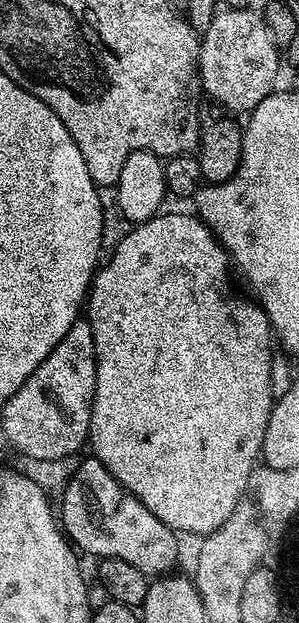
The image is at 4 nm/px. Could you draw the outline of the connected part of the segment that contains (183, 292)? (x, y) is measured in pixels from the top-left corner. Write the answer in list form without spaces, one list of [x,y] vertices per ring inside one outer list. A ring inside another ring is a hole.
[[[157,213],[145,223],[135,224],[128,235],[107,256],[106,262],[92,277],[86,300],[86,318],[94,333],[96,346],[96,388],[92,402],[92,416],[88,430],[91,454],[126,488],[133,497],[142,501],[158,521],[177,533],[203,537],[218,529],[241,503],[245,488],[245,475],[257,466],[264,449],[266,425],[274,402],[270,389],[270,363],[274,335],[268,319],[251,298],[243,299],[232,288],[228,252],[221,247],[211,229],[195,214],[164,215]]]

